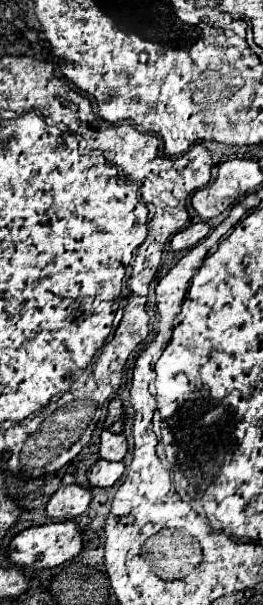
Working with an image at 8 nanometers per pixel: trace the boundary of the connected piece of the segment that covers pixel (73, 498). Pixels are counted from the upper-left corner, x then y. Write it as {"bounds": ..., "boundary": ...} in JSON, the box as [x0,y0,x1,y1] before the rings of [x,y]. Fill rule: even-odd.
{"bounds":[44,485,90,521],"boundary":[[[66,485],[48,499],[44,513],[52,519],[62,521],[62,519],[78,517],[80,513],[84,513],[88,503],[90,503],[90,489],[80,485]]]}

